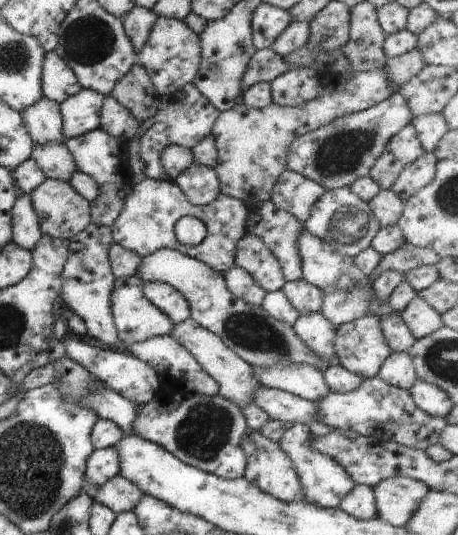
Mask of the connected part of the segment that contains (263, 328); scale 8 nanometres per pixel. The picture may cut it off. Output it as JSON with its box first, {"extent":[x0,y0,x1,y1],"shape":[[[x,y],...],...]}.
{"extent":[135,248,329,371],"shape":[[[159,248],[138,261],[135,273],[143,282],[163,282],[185,299],[190,318],[203,329],[219,336],[223,345],[250,366],[288,366],[307,364],[325,371],[329,362],[317,360],[313,352],[301,343],[289,324],[273,319],[261,306],[246,304],[234,298],[224,286],[222,274],[198,259],[169,248]]]}

